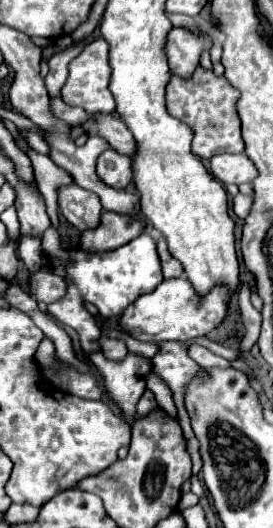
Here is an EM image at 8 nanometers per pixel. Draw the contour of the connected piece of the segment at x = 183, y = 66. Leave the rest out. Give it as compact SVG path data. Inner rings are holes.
M173 27L167 35L165 55L169 61L171 75L179 75L183 79L189 79L193 71L199 67L199 59L203 49L209 51L213 45L211 37L199 29L199 33L189 31L185 27Z

